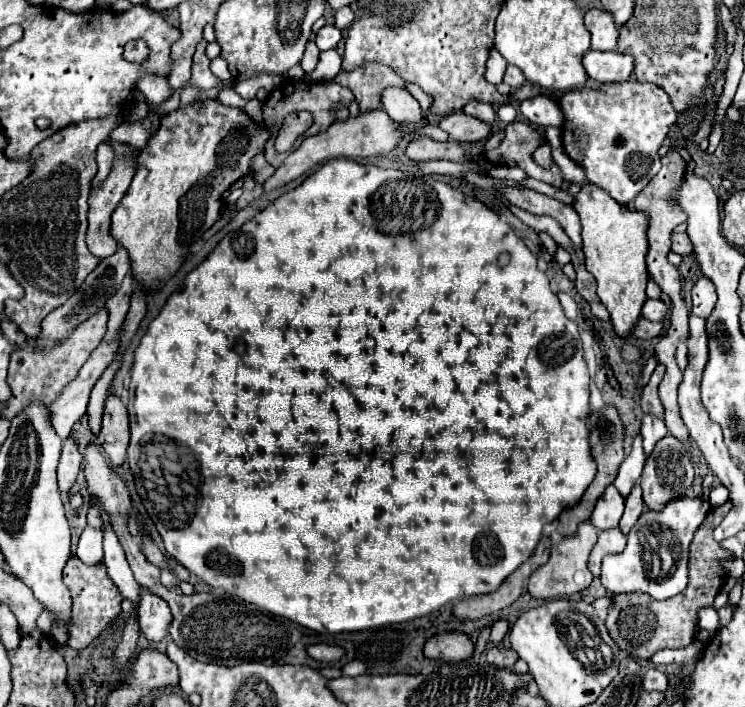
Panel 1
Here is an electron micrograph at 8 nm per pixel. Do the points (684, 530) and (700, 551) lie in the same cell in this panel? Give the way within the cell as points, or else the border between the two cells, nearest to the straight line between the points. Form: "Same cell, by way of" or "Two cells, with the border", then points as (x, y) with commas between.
Two cells, with the border (672, 598), (686, 590), (690, 545), (699, 526), (701, 526), (703, 520), (708, 516), (709, 510), (712, 508)

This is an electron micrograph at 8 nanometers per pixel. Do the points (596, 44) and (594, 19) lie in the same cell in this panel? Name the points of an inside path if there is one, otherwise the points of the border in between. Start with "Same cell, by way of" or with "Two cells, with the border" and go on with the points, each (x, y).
Same cell, by way of (597, 31)

